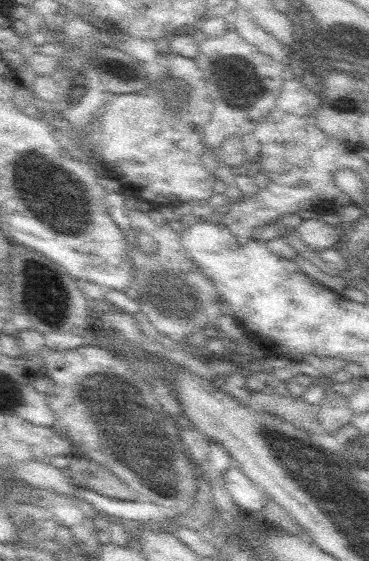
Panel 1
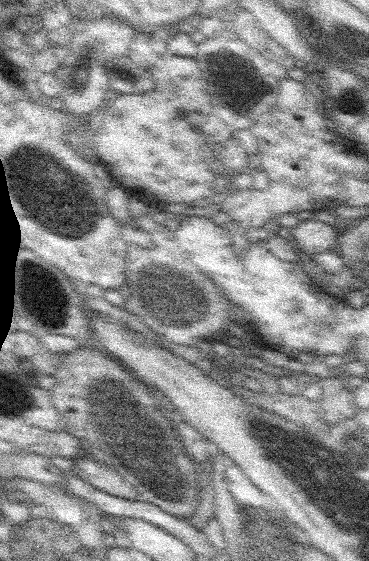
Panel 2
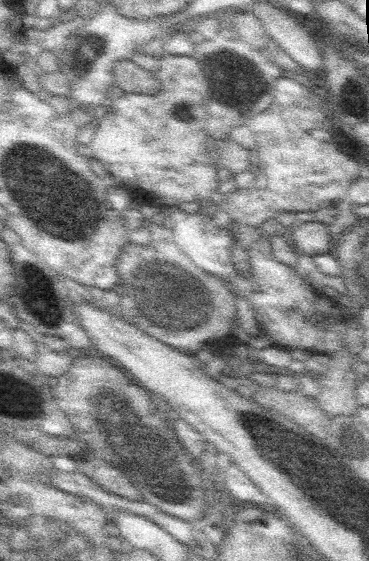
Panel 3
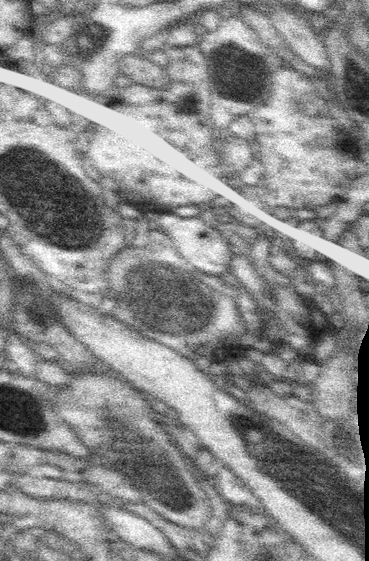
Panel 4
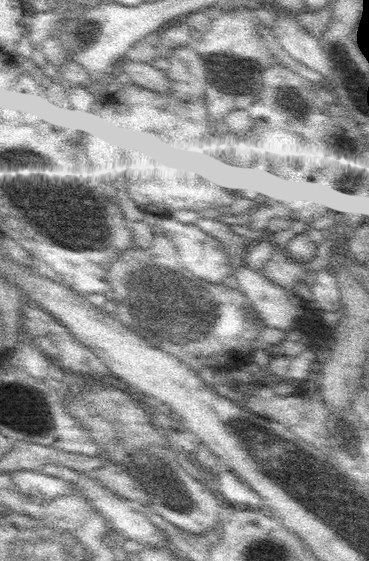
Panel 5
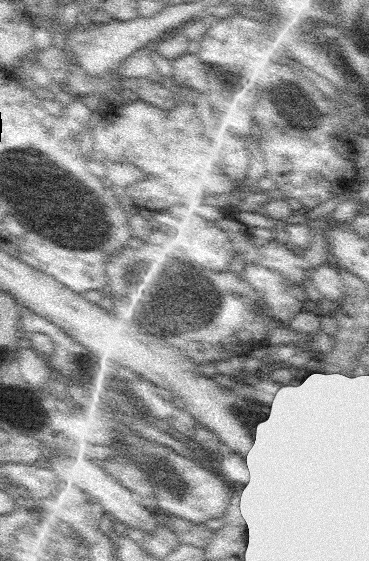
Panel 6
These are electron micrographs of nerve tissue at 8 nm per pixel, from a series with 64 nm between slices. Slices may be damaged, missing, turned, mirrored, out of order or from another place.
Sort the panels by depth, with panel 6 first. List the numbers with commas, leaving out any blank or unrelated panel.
6, 5, 4, 3, 2, 1

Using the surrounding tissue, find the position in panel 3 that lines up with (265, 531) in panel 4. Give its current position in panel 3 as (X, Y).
(270, 521)

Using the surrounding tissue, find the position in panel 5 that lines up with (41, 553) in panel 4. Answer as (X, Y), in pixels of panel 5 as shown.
(46, 552)

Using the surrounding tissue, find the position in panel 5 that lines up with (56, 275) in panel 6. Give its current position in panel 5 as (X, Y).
(60, 276)

